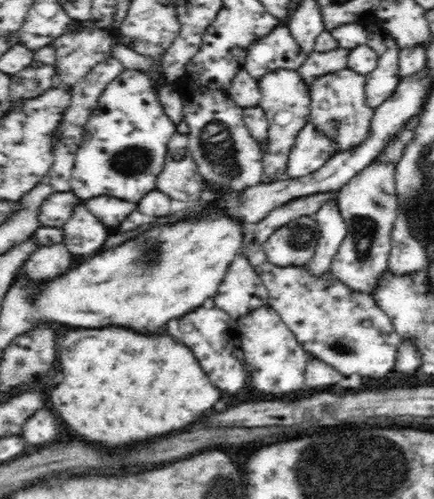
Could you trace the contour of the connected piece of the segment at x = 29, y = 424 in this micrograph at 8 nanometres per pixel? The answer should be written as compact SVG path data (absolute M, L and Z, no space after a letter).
M38 409L23 424L22 431L27 445L39 448L57 437L57 419L49 409Z

